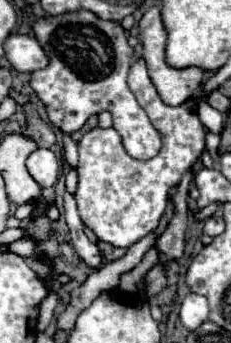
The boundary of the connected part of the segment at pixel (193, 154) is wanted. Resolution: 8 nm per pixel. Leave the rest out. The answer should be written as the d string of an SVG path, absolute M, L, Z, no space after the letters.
M137 59L131 65L127 85L153 121L153 127L159 131L163 147L153 159L139 161L129 157L121 137L113 127L93 127L77 143L79 185L75 191L79 215L85 227L89 227L99 241L123 249L129 249L147 233L157 229L165 213L169 193L179 185L183 173L195 165L195 161L201 157L201 151L205 149L205 131L201 121L195 113L189 113L191 99L179 107L165 105L147 75L143 59Z

